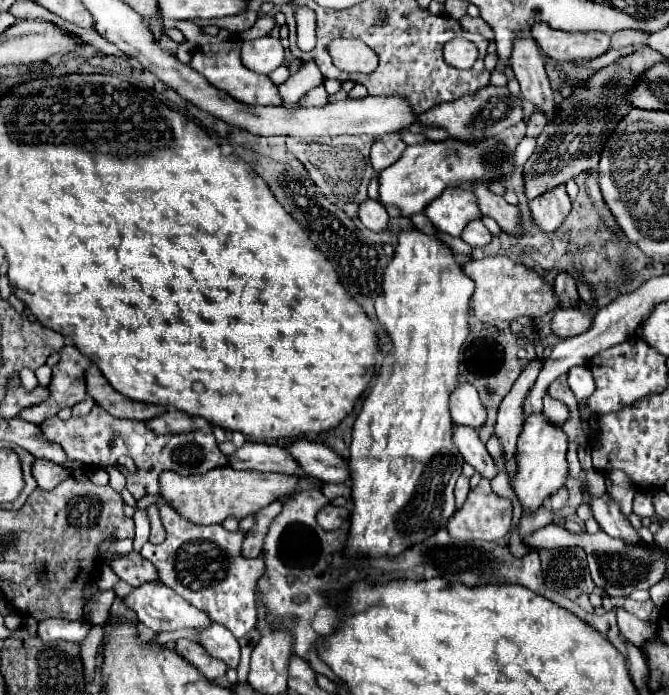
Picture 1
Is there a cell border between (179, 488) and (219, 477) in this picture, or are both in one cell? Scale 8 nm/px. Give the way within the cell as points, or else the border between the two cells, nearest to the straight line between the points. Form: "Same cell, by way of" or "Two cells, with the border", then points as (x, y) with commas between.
Same cell, by way of (208, 479)

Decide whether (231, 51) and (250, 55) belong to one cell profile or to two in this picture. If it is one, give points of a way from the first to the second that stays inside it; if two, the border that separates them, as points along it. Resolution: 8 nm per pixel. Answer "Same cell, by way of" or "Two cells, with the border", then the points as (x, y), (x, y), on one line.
Two cells, with the border (242, 41), (241, 61), (243, 62), (243, 65), (245, 65), (247, 69), (250, 69), (251, 71), (258, 73), (259, 75), (269, 76)

